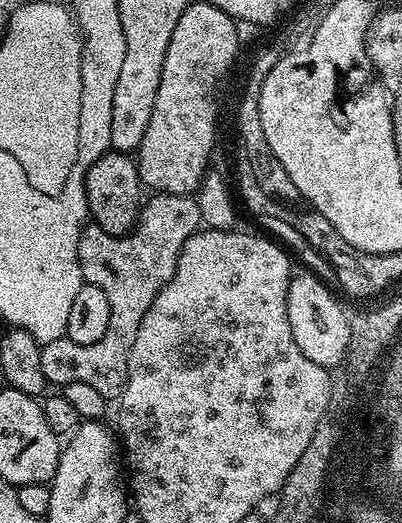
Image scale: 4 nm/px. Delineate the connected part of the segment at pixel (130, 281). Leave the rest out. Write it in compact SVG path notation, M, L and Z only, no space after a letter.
M160 194L145 199L144 205L129 234L117 235L104 232L101 226L87 224L82 228L78 241L78 259L82 269L82 280L87 286L101 288L104 296L108 296L108 304L112 304L112 320L108 332L96 344L76 344L69 340L59 340L52 348L43 349L40 356L40 368L44 368L44 376L51 387L61 388L68 384L88 384L96 388L107 400L121 399L128 376L128 356L132 356L132 344L136 344L136 332L140 322L148 312L152 300L172 280L176 272L176 264L180 260L180 252L189 238L198 233L202 226L202 217L197 201L188 194Z

